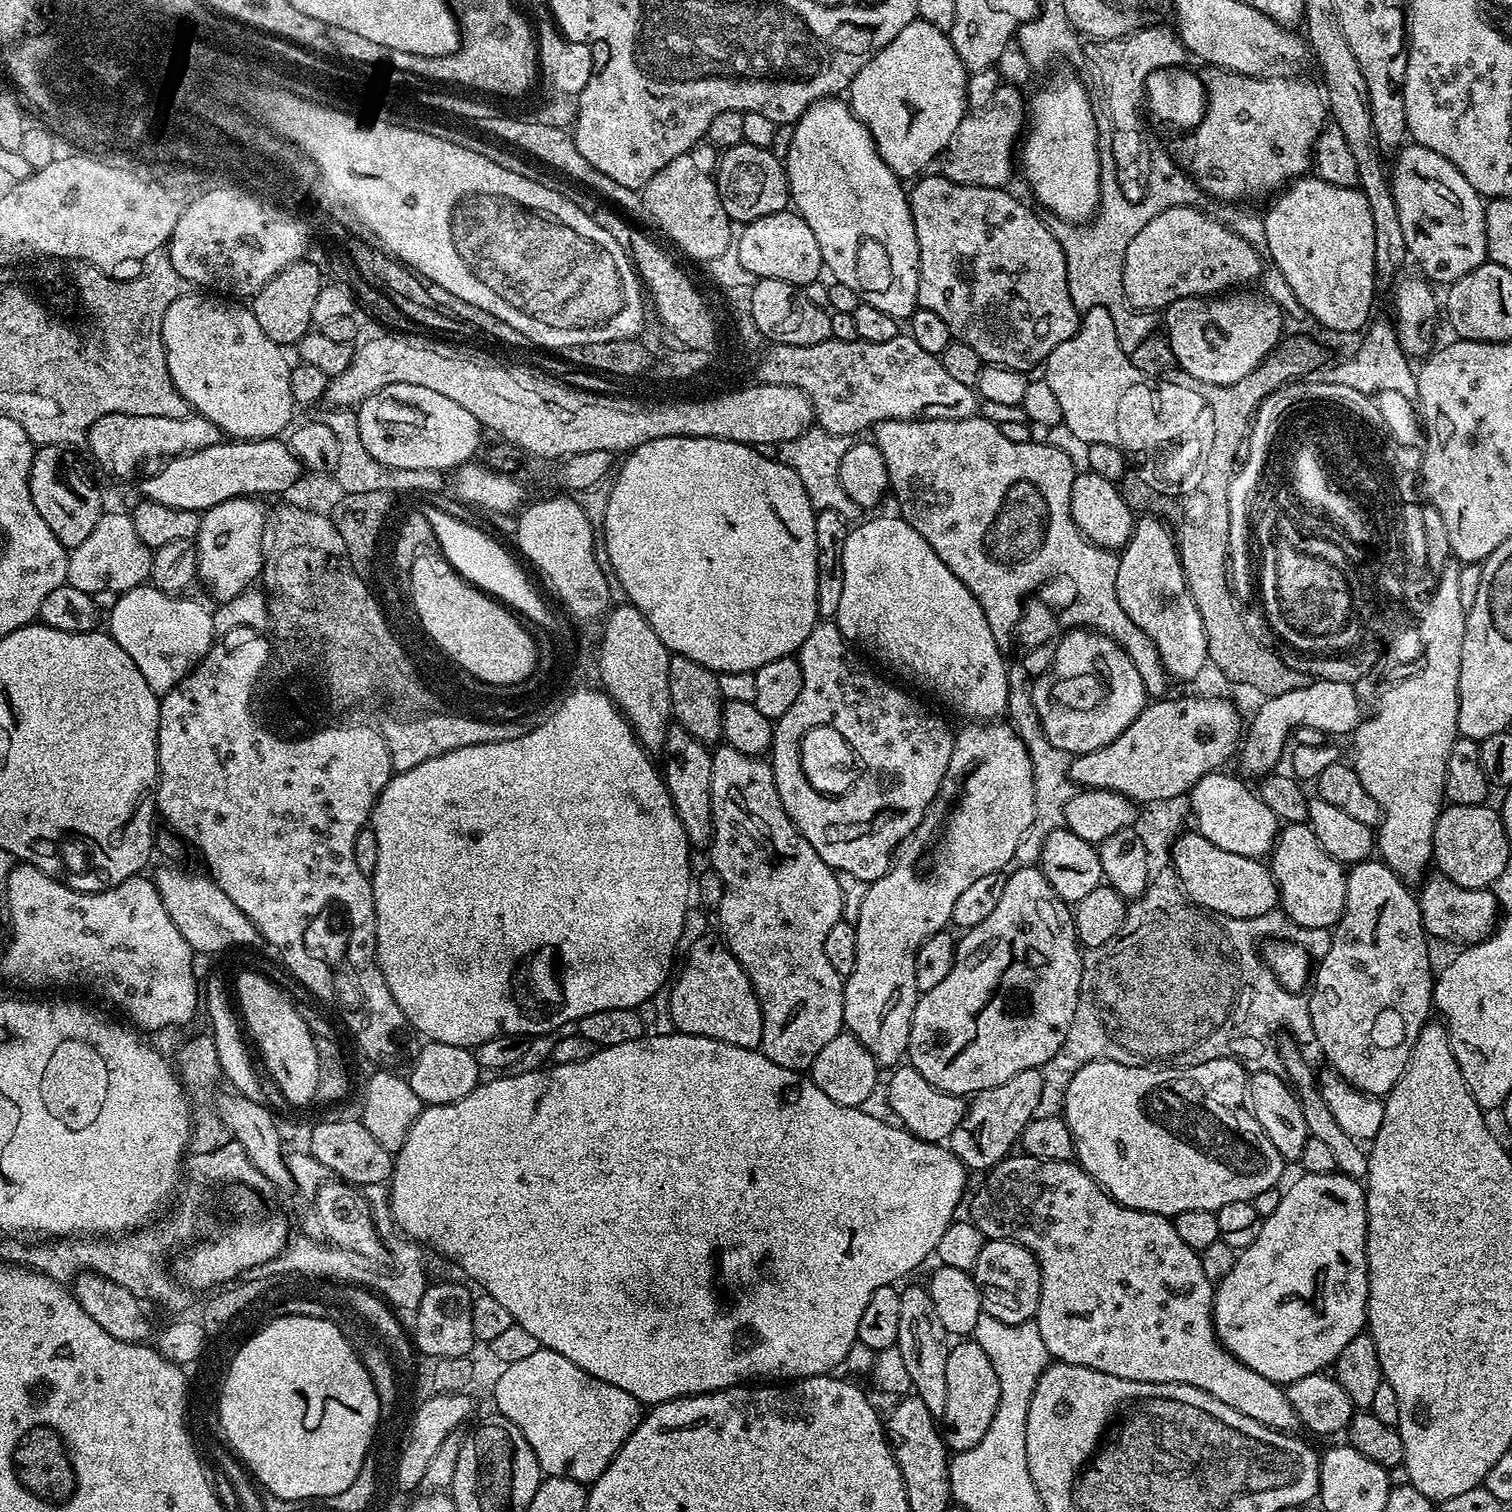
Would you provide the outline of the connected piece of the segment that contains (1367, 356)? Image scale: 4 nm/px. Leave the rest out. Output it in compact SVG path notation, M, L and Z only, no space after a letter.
M1389 319L1375 320L1367 325L1360 346L1350 358L1338 364L1326 363L1311 370L1303 377L1303 381L1312 385L1348 386L1352 390L1371 396L1378 396L1385 390L1397 391L1398 394L1405 395L1407 401L1415 403L1418 396L1416 372L1410 366L1411 359L1401 348L1395 323Z

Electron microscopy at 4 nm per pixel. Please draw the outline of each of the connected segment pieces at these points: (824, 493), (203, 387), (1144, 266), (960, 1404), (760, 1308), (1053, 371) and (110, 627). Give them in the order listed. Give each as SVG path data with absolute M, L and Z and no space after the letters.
M811 428L798 438L787 440L776 446L775 459L783 465L790 466L800 477L802 486L806 489L812 508L816 511L822 509L834 510L839 516L849 522L859 519L862 510L852 498L842 489L840 468L842 457L853 444L853 437L848 435L830 434L821 428Z
M187 294L171 302L161 322L166 366L178 394L182 394L189 409L218 425L225 437L279 437L293 423L294 411L290 394L292 369L290 360L284 357L285 349L258 326L251 307L243 308L243 303L212 294L196 295L200 296Z
M1171 208L1150 218L1150 222L1146 222L1146 226L1134 234L1134 242L1126 246L1122 266L1124 299L1137 310L1163 310L1182 298L1215 297L1225 290L1247 285L1244 284L1247 280L1254 279L1256 275L1257 279L1261 275L1260 256L1256 252L1259 251L1253 245L1219 224L1207 212L1199 212L1197 208Z
M964 1338L953 1343L946 1358L946 1410L942 1417L942 1435L953 1453L978 1446L986 1430L990 1430L990 1422L994 1422L994 1410L998 1410L998 1374L994 1374L992 1360L986 1358L985 1345L974 1341Z
M673 1031L672 1036L651 1036L645 1034L634 1042L618 1042L618 1046L597 1047L596 1053L586 1062L570 1062L569 1064L552 1064L545 1072L520 1072L500 1074L495 1078L485 1079L477 1084L475 1090L466 1094L458 1102L449 1104L433 1104L425 1107L419 1118L414 1122L406 1142L395 1153L388 1189L388 1206L392 1210L392 1223L401 1228L406 1235L418 1243L428 1243L440 1256L453 1260L466 1275L481 1284L483 1295L494 1298L511 1314L513 1321L522 1330L534 1334L541 1348L562 1354L562 1358L570 1358L574 1366L586 1370L586 1374L594 1374L594 1378L602 1378L639 1400L641 1405L655 1406L665 1404L668 1400L676 1400L680 1396L698 1396L701 1392L719 1392L721 1388L734 1388L745 1382L756 1382L759 1376L769 1376L772 1382L791 1382L802 1380L805 1376L822 1376L843 1365L852 1343L856 1342L858 1318L862 1318L862 1310L866 1310L866 1302L870 1302L870 1294L878 1290L878 1286L895 1285L896 1280L908 1276L927 1256L931 1257L938 1246L938 1238L950 1226L957 1215L956 1207L964 1196L964 1187L968 1184L969 1173L964 1163L952 1153L952 1149L943 1143L931 1144L919 1140L905 1132L903 1127L895 1123L888 1124L887 1119L870 1118L870 1114L862 1114L860 1108L838 1106L807 1075L786 1070L774 1062L767 1060L763 1052L755 1048L739 1048L726 1042L718 1042L714 1038L687 1036L685 1032Z
M1094 306L1089 312L1083 313L1080 329L1074 338L1066 338L1066 342L1062 342L1048 355L1042 371L1042 378L1058 397L1063 424L1070 426L1075 436L1087 444L1114 439L1114 402L1120 400L1122 386L1130 382L1132 375L1122 346L1118 346L1118 334L1114 330L1110 309Z
M151 586L131 588L117 595L116 604L107 613L107 631L134 658L134 666L142 670L142 678L150 690L163 694L188 675L200 659L212 649L214 633L211 611L196 600L183 600L180 594L163 592Z

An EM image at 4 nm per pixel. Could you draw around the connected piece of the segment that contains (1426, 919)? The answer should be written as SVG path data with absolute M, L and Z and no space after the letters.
M1429 875L1418 888L1425 933L1432 938L1437 936L1440 940L1449 940L1450 943L1456 944L1455 946L1477 944L1491 936L1498 924L1495 891L1487 888L1463 889L1446 876L1432 875Z

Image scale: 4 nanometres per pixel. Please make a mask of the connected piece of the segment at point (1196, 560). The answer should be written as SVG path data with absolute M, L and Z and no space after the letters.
M1186 521L1184 528L1174 528L1174 532L1184 577L1194 598L1194 606L1198 606L1202 626L1206 630L1206 646L1211 667L1216 667L1226 679L1261 692L1261 697L1264 698L1286 694L1286 690L1298 690L1310 683L1306 674L1276 660L1279 651L1268 653L1259 648L1256 641L1241 627L1238 600L1233 595L1229 579L1230 524L1204 524L1204 528L1196 532L1192 523Z

